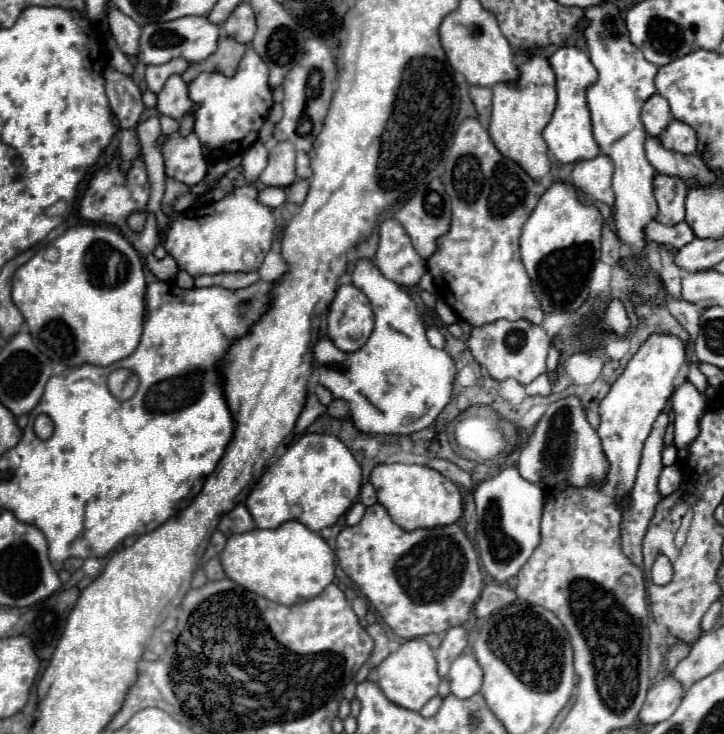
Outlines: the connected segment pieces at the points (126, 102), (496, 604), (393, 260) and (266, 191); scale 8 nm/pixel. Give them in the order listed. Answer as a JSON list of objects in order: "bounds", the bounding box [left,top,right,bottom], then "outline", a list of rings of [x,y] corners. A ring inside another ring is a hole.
[{"bounds":[105,68,145,130],"outline":[[[107,68],[105,70],[105,92],[111,104],[113,114],[119,118],[119,124],[123,130],[135,128],[135,122],[139,122],[145,106],[141,102],[141,90],[139,86],[125,74]]]},{"bounds":[473,584,517,618],"outline":[[[487,584],[483,588],[483,592],[481,592],[479,602],[475,604],[473,614],[477,618],[485,618],[485,616],[493,614],[495,610],[509,606],[515,600],[517,600],[517,594],[513,590],[509,590],[505,586],[499,586],[499,584]]]},{"bounds":[373,218,427,288],"outline":[[[387,218],[381,222],[379,246],[373,262],[383,276],[401,284],[403,288],[413,288],[427,270],[425,260],[413,250],[405,228],[395,218]]]},{"bounds":[257,188,285,208],"outline":[[[263,188],[257,196],[257,200],[263,204],[263,206],[269,206],[269,208],[277,208],[281,204],[285,204],[285,190],[283,188]]]}]

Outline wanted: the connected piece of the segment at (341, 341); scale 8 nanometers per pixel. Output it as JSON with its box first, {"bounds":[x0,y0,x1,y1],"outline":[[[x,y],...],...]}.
{"bounds":[327,284,373,352],"outline":[[[347,284],[341,286],[329,304],[327,334],[345,352],[359,350],[373,330],[373,310],[367,296]]]}

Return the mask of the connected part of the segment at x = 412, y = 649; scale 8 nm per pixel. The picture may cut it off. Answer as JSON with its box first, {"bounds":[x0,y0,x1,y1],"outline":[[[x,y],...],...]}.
{"bounds":[375,638,441,712],"outline":[[[413,638],[401,644],[401,648],[393,654],[389,654],[377,668],[375,680],[385,692],[385,696],[395,702],[397,706],[403,706],[407,710],[419,712],[433,696],[437,696],[437,688],[441,682],[441,676],[437,672],[437,660],[435,652],[423,638]]]}

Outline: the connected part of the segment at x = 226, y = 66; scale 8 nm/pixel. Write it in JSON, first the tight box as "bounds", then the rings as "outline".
{"bounds":[181,36,247,82],"outline":[[[221,36],[219,38],[219,48],[207,60],[189,64],[189,70],[185,70],[185,74],[181,74],[181,78],[185,82],[191,82],[201,72],[223,72],[227,76],[233,76],[241,56],[245,54],[245,50],[247,50],[245,44],[233,42],[233,38]]]}

